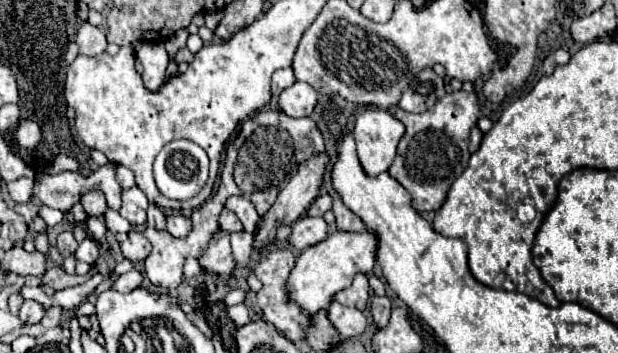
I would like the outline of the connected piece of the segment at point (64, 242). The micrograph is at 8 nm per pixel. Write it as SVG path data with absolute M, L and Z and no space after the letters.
M61 232L61 234L57 236L57 248L59 248L59 252L61 252L63 256L73 254L75 248L77 248L77 240L75 240L73 232Z

